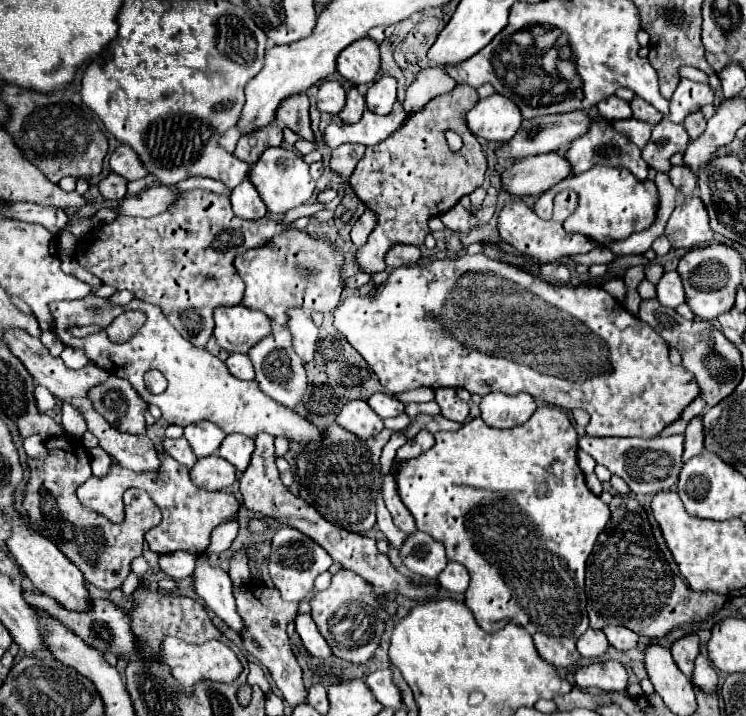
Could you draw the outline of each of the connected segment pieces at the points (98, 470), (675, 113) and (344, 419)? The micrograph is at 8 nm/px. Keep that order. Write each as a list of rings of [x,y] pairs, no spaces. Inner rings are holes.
[[[100,446],[94,448],[94,450],[88,450],[88,452],[92,456],[92,472],[98,474],[98,476],[106,474],[108,468],[110,468],[110,464],[112,464],[112,458],[108,456],[108,452],[104,452]]]
[[[682,78],[674,96],[670,98],[668,118],[674,120],[674,124],[680,124],[688,114],[700,110],[706,104],[712,104],[712,100],[714,100],[714,92],[710,84],[698,84],[698,82]]]
[[[352,400],[348,402],[340,414],[336,416],[336,422],[350,430],[352,434],[356,434],[358,438],[370,438],[376,436],[378,432],[382,432],[384,424],[382,418],[374,414],[374,410],[368,406],[368,402],[364,400]]]

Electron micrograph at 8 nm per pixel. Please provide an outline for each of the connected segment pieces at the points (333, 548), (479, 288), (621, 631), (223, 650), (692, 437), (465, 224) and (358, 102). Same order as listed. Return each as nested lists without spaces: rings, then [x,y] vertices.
[[[258,434],[254,438],[256,442],[256,450],[252,454],[252,462],[248,466],[248,470],[242,474],[240,478],[240,492],[244,498],[244,506],[252,512],[258,512],[266,518],[274,518],[280,524],[288,524],[300,532],[304,532],[306,536],[310,536],[314,542],[318,542],[330,556],[334,562],[342,564],[344,570],[350,570],[354,574],[358,574],[360,578],[364,578],[368,584],[372,584],[376,590],[380,592],[388,592],[388,594],[404,594],[412,600],[424,600],[424,598],[432,598],[436,592],[436,584],[428,584],[428,586],[414,586],[410,580],[406,580],[388,560],[388,556],[384,556],[382,552],[378,552],[376,548],[376,540],[362,536],[362,534],[354,534],[348,532],[344,528],[338,528],[334,524],[330,524],[328,520],[324,520],[316,508],[312,508],[310,504],[306,504],[300,496],[294,496],[292,492],[288,492],[288,488],[282,484],[280,476],[278,476],[278,468],[274,464],[274,436],[270,434]]]
[[[484,254],[476,256],[460,256],[454,260],[432,260],[426,264],[414,264],[414,266],[402,266],[390,272],[390,278],[376,290],[376,296],[348,296],[338,304],[334,310],[334,326],[346,336],[346,340],[362,354],[362,358],[368,362],[368,366],[376,372],[380,384],[386,388],[388,394],[398,394],[404,390],[412,388],[466,388],[470,394],[480,394],[486,396],[488,392],[506,392],[506,394],[518,394],[518,392],[528,392],[536,400],[542,400],[546,404],[554,404],[564,410],[572,408],[584,408],[592,418],[590,424],[586,426],[586,434],[590,436],[640,436],[640,438],[652,438],[658,432],[662,432],[666,426],[676,422],[682,414],[682,410],[698,396],[700,388],[698,382],[694,380],[694,374],[686,372],[682,364],[672,364],[668,358],[668,344],[658,336],[646,322],[640,318],[632,316],[622,302],[614,300],[604,288],[590,288],[590,286],[556,286],[552,282],[546,282],[542,278],[536,278],[522,270],[520,266],[500,262],[486,258]]]
[[[624,626],[604,628],[604,634],[606,634],[608,642],[610,642],[614,648],[622,650],[622,652],[626,652],[626,650],[630,650],[630,648],[634,648],[634,646],[638,644],[638,634],[632,632],[632,630],[628,630],[628,628],[624,628]]]
[[[166,638],[162,642],[162,652],[164,652],[164,662],[172,668],[174,678],[184,686],[186,694],[192,694],[192,686],[202,678],[230,684],[242,672],[242,664],[236,658],[236,654],[218,640],[210,640],[202,646],[192,646],[192,644],[186,644],[186,642],[178,640],[178,638]]]
[[[696,416],[694,420],[688,422],[686,428],[686,444],[684,444],[684,456],[682,460],[690,460],[696,454],[704,452],[704,444],[702,444],[704,436],[702,436],[702,416]]]
[[[456,204],[450,210],[441,214],[440,218],[444,225],[454,232],[460,234],[469,234],[471,226],[469,219],[471,213],[469,213],[461,204]]]
[[[352,88],[352,90],[348,92],[348,98],[346,98],[346,106],[344,106],[344,110],[342,110],[338,116],[340,116],[342,122],[354,124],[354,122],[360,120],[360,116],[364,114],[364,110],[366,110],[364,96],[362,96],[356,88]]]

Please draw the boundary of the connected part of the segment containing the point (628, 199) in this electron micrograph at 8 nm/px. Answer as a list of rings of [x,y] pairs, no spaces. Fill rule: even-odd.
[[[594,166],[584,174],[578,176],[568,176],[548,192],[544,192],[536,206],[534,212],[542,220],[552,220],[552,200],[558,192],[562,190],[572,190],[576,192],[578,206],[576,210],[564,220],[564,228],[568,232],[580,232],[592,238],[596,244],[608,244],[614,240],[624,240],[634,232],[642,232],[650,228],[650,224],[656,218],[658,210],[658,190],[656,184],[650,180],[636,180],[628,170],[624,168],[610,168],[610,166]]]

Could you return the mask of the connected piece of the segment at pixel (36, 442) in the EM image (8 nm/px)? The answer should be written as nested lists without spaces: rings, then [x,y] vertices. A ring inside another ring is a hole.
[[[30,436],[24,440],[24,452],[30,456],[30,458],[42,458],[46,454],[46,448],[44,448],[44,440],[40,436]]]

